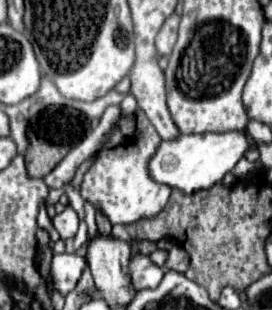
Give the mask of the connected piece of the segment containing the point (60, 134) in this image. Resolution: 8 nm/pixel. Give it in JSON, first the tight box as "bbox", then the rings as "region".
{"bbox":[26,106,88,178],"region":[[[50,106],[48,110],[44,110],[42,114],[38,114],[28,128],[28,138],[30,138],[30,146],[26,150],[26,170],[30,178],[44,178],[46,174],[50,174],[58,162],[74,148],[82,142],[84,134],[88,128],[88,118],[74,110],[74,108],[66,108],[66,106]]]}

